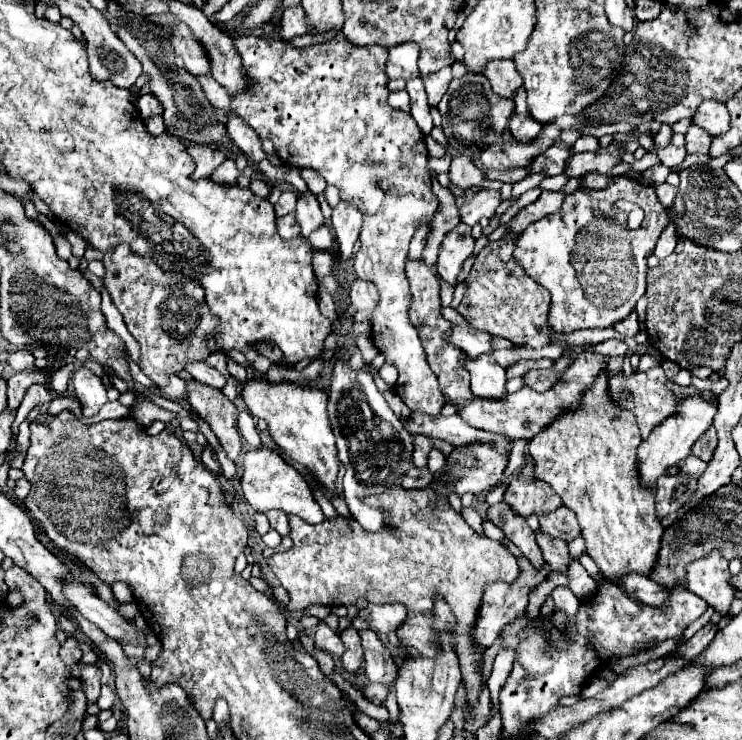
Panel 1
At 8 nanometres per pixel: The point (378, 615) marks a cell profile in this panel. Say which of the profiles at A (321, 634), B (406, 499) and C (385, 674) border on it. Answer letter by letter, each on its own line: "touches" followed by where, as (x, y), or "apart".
A: apart
B: touches (394, 603)
C: touches (377, 633)

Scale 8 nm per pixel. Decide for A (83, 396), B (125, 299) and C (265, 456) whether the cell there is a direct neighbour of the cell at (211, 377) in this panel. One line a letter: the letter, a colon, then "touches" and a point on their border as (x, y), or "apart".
A: apart
B: touches (193, 361)
C: apart

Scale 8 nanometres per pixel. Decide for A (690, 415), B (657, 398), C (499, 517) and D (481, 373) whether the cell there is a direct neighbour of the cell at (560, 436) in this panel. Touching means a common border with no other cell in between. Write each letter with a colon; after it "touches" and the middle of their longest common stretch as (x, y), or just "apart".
A: touches (638, 467)
B: touches (623, 408)
C: apart
D: apart

